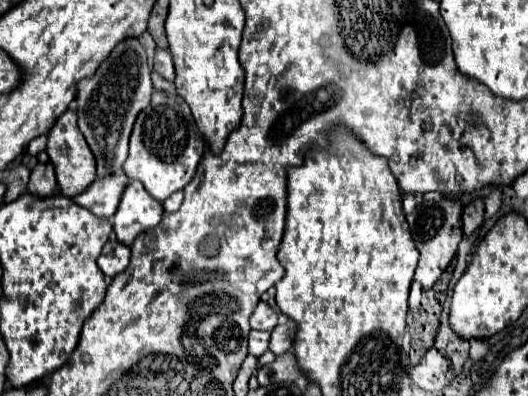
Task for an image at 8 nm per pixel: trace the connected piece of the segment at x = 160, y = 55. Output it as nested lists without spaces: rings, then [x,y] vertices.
[[[157,47],[157,51],[155,51],[155,71],[159,73],[159,75],[163,75],[165,79],[169,79],[169,81],[173,81],[175,79],[175,67],[173,67],[173,59],[171,59],[171,53],[169,53],[169,49],[161,49],[161,47]]]

